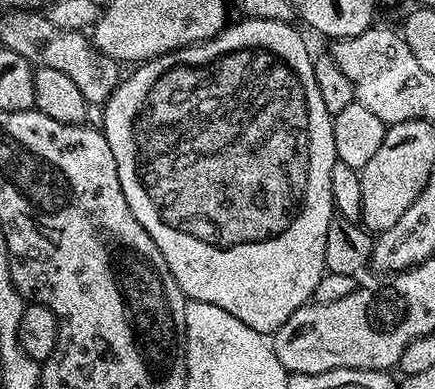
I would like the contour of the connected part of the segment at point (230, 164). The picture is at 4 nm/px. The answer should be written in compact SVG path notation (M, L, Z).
M245 17L226 24L220 33L209 41L188 45L173 53L164 53L151 61L138 64L133 74L126 76L117 89L104 102L105 125L103 132L107 143L111 143L111 155L115 155L115 167L119 167L119 183L127 199L127 207L139 219L143 231L155 239L155 247L163 255L175 283L190 301L215 303L230 315L235 315L239 323L247 323L255 331L272 335L276 333L299 307L310 304L319 279L326 273L325 248L327 247L327 227L335 216L331 195L331 167L337 162L333 118L323 107L319 87L315 84L313 57L296 29L296 24L271 19Z

